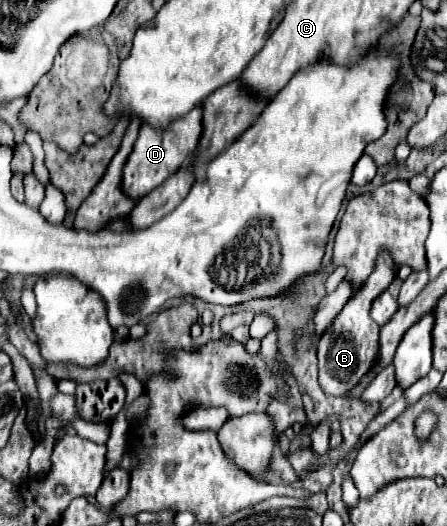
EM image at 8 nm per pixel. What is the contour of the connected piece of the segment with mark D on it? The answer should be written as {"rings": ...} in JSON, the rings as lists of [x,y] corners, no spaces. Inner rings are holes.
{"rings":[[[200,105],[192,113],[188,113],[188,117],[184,117],[184,121],[176,121],[176,125],[172,125],[172,129],[168,129],[168,133],[156,133],[156,129],[140,129],[134,149],[124,165],[124,175],[122,175],[124,195],[138,201],[146,193],[150,193],[158,185],[162,185],[172,173],[176,173],[180,169],[184,159],[188,161],[190,155],[196,151],[200,133],[202,133]]]}

